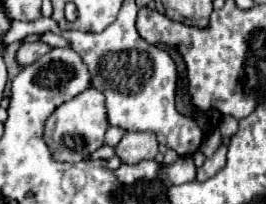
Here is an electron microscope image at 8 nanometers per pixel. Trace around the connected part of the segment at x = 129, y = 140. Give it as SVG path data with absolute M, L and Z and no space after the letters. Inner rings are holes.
M125 133L115 147L117 157L127 165L137 165L145 159L155 159L159 153L155 133Z

